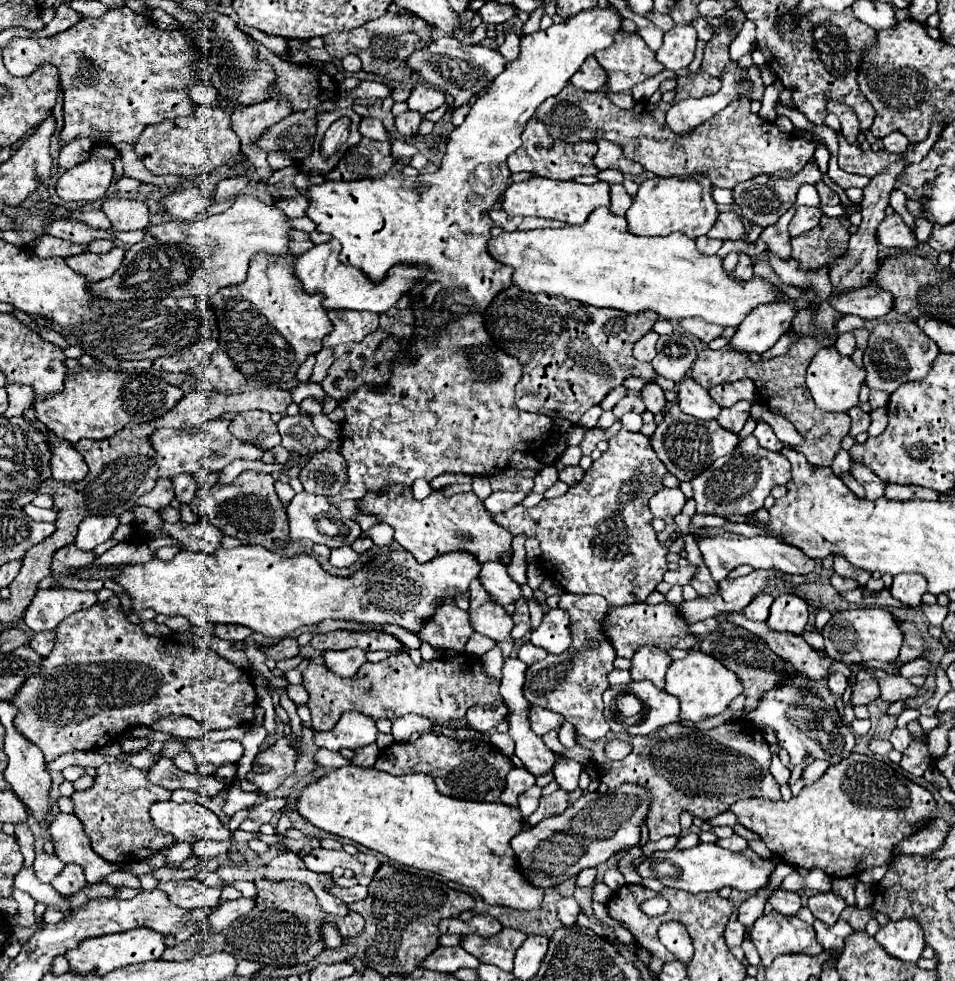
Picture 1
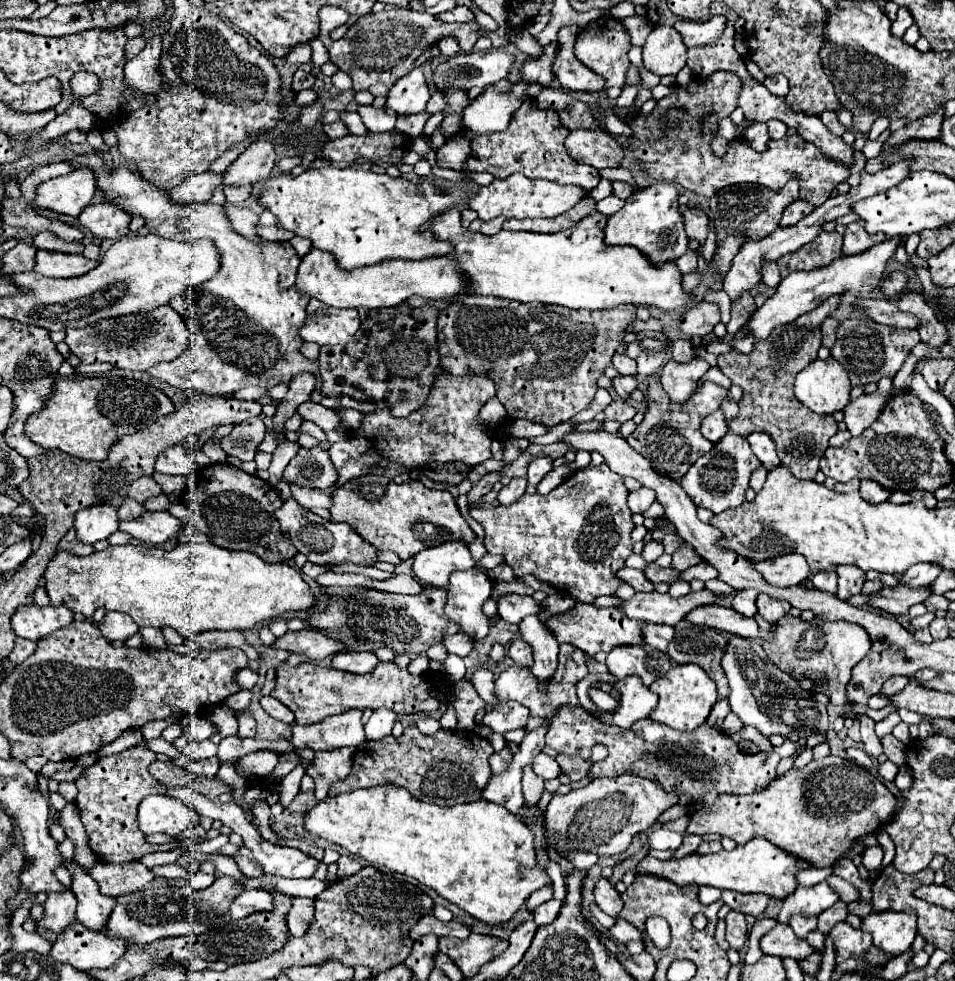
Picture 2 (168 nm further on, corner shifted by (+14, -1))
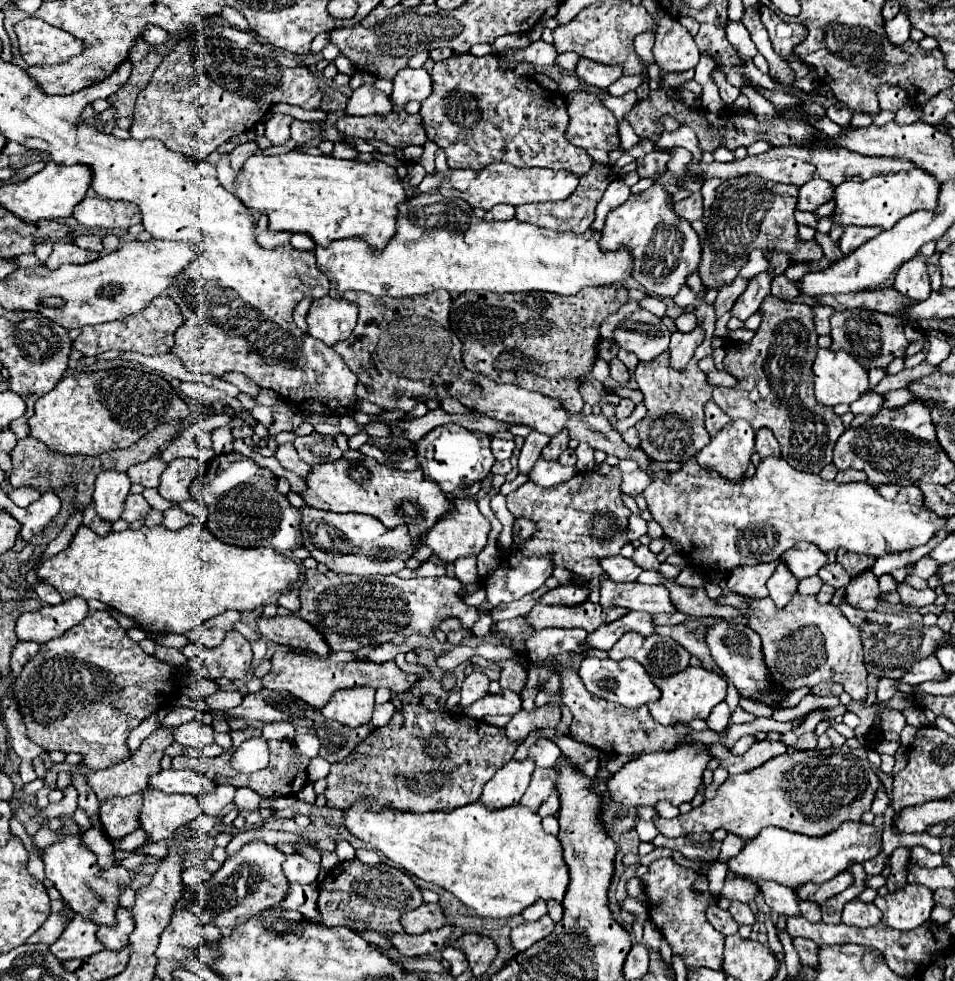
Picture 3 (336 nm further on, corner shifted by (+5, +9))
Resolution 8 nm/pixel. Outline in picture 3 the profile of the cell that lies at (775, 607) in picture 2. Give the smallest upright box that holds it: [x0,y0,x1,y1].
[767,564,799,608]

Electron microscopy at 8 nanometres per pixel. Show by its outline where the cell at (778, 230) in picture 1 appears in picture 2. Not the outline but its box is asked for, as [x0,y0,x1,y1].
[762,262,780,288]

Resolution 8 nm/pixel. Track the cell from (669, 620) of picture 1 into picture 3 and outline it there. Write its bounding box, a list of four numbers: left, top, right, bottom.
[527,604,625,632]

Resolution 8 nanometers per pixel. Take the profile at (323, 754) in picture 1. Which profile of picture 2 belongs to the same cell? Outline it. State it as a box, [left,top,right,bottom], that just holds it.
[218,734,294,762]

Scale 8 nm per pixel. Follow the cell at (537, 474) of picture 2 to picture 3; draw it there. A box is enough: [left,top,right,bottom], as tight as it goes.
[541,432,569,460]

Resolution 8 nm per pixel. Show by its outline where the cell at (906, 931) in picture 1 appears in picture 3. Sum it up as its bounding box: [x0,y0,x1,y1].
[873,884,935,932]

